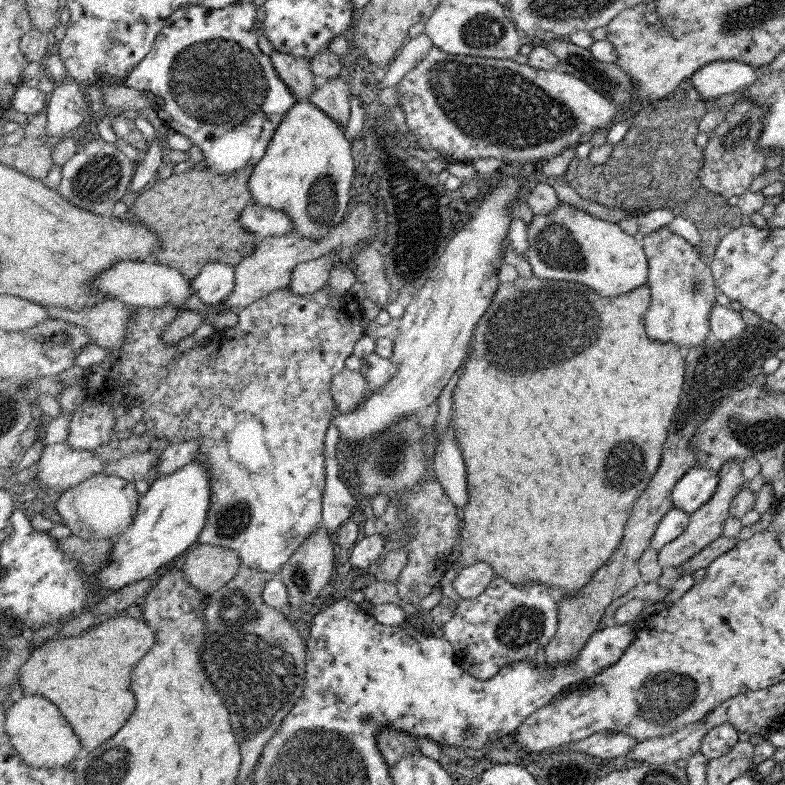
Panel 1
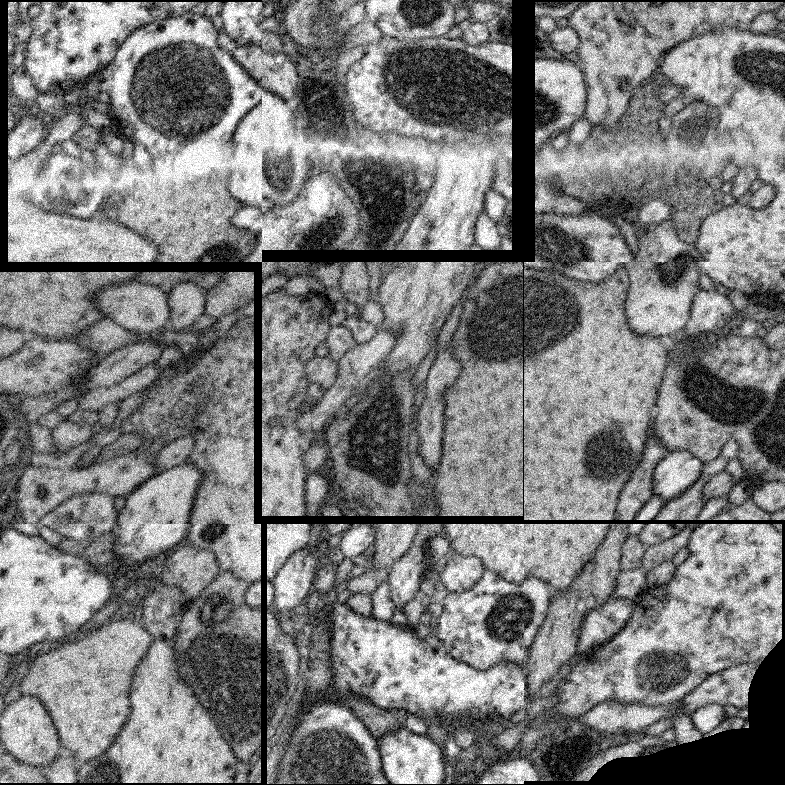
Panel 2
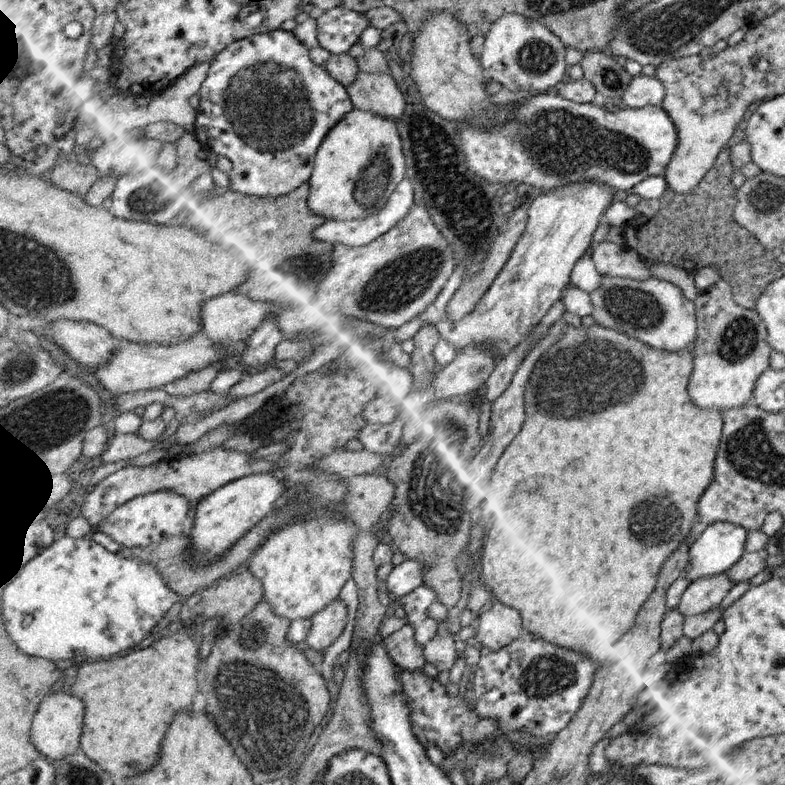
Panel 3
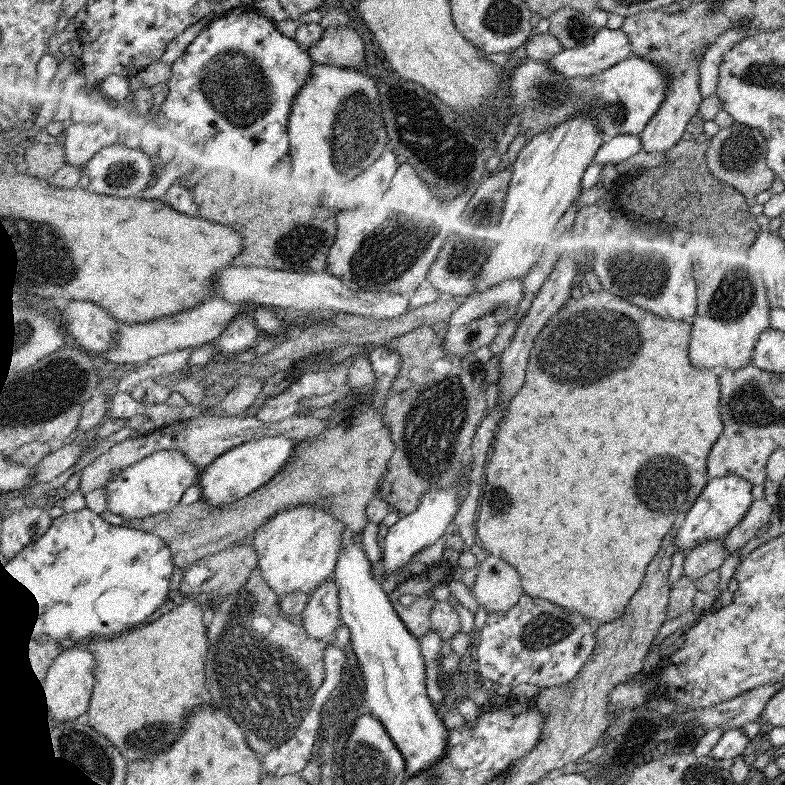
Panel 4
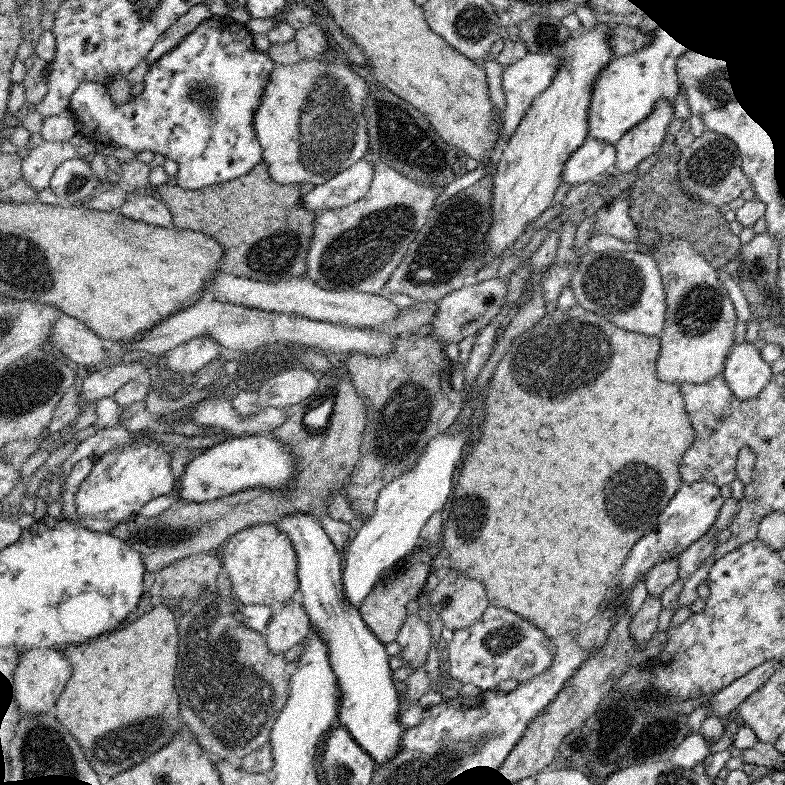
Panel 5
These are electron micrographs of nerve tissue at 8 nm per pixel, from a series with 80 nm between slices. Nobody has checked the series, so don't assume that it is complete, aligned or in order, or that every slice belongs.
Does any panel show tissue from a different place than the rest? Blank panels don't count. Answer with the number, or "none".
none

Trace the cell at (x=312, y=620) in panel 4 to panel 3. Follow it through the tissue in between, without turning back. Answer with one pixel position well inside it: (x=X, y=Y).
(x=329, y=625)

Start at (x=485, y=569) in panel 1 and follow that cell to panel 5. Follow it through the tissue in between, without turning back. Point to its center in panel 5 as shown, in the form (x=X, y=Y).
(x=460, y=601)

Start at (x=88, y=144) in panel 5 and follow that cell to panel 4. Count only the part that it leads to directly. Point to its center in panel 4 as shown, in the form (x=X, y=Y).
(x=83, y=141)

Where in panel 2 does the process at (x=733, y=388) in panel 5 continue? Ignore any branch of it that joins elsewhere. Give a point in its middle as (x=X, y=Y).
(x=710, y=310)

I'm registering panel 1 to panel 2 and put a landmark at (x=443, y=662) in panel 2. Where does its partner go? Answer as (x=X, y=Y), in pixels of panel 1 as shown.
(x=445, y=672)

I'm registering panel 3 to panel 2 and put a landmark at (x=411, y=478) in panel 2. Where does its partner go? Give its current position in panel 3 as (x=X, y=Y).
(x=466, y=532)

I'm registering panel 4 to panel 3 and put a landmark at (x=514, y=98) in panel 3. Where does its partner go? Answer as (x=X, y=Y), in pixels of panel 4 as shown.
(x=486, y=60)

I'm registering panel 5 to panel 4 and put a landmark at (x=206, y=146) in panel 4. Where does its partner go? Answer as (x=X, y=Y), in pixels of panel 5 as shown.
(x=181, y=151)

